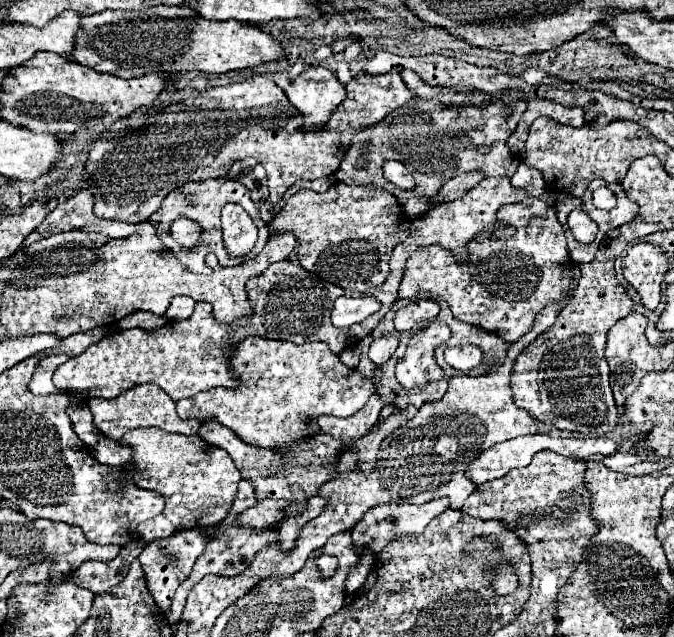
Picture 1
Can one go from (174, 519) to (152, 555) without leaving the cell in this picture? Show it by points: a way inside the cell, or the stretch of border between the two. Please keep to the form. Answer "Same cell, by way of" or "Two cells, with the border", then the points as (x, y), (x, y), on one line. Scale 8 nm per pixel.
Two cells, with the border (146, 542), (151, 542), (155, 539), (170, 537), (173, 533), (178, 533), (187, 529), (196, 529), (197, 527), (210, 526)

